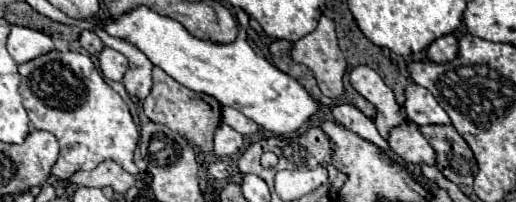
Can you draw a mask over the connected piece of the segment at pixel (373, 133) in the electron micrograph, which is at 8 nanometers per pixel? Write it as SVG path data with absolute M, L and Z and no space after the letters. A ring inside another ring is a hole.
M340 104L340 106L334 106L334 120L340 122L346 130L362 136L364 140L376 144L380 150L384 152L392 152L390 150L390 144L384 142L374 126L374 122L370 118L366 118L360 110L356 110L352 104Z

